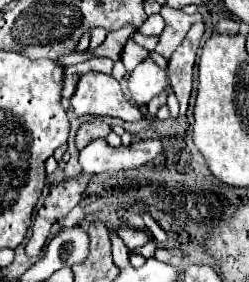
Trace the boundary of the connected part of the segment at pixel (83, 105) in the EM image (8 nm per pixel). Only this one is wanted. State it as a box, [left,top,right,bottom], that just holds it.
[71,72,145,122]

